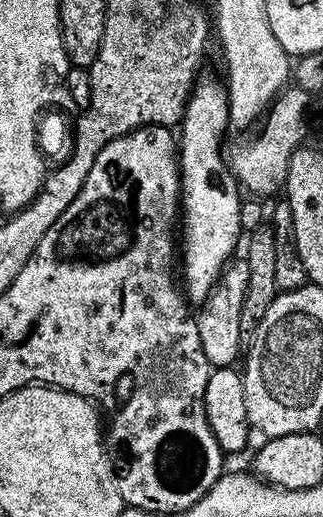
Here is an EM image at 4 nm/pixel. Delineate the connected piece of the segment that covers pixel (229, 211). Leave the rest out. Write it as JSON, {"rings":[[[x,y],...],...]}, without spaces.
{"rings":[[[199,78],[194,85],[190,100],[186,103],[186,111],[182,114],[180,124],[180,271],[186,274],[184,291],[189,302],[201,305],[206,302],[222,274],[222,268],[230,262],[235,254],[234,246],[239,246],[240,236],[243,234],[240,223],[243,196],[238,195],[240,184],[230,173],[227,160],[224,158],[224,143],[222,147],[222,134],[226,127],[231,126],[230,99],[226,95],[225,86],[214,79]]]}

